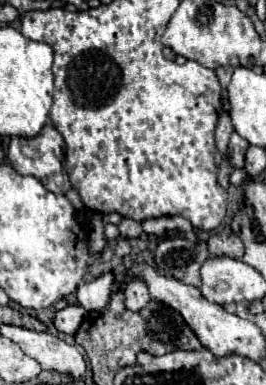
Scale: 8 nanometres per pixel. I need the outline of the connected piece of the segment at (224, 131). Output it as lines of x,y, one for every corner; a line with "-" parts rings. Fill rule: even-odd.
220,112
220,120
218,120
218,128
216,128
216,146
224,158
228,158
226,152
228,152
228,142
230,142
232,132
234,132
234,128
232,128
228,112

